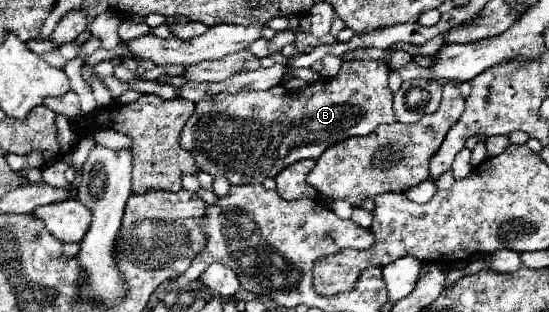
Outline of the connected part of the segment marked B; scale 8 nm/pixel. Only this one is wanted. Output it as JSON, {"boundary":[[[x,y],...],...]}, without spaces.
{"boundary":[[[353,60],[343,62],[339,74],[331,80],[319,80],[307,84],[299,92],[271,94],[263,92],[243,92],[243,94],[217,94],[195,104],[193,116],[187,120],[181,132],[181,146],[189,150],[197,166],[213,176],[225,176],[231,184],[261,184],[265,178],[275,178],[283,168],[297,160],[313,158],[317,160],[329,146],[343,142],[351,136],[367,136],[379,124],[393,124],[395,114],[391,108],[393,94],[387,86],[389,66],[379,60]]]}

